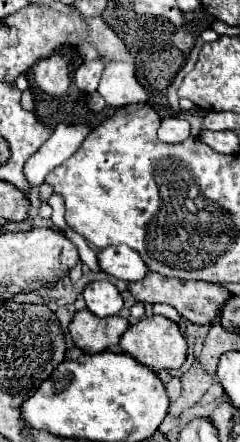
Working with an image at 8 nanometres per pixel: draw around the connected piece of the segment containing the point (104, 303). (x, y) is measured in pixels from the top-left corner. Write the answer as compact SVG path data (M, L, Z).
M97 280L87 284L83 290L83 298L85 298L87 310L99 318L119 314L119 310L123 308L123 298L119 290L107 280Z

